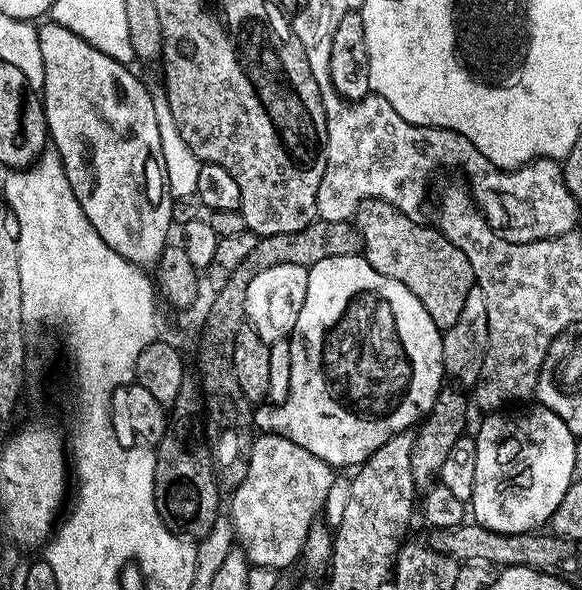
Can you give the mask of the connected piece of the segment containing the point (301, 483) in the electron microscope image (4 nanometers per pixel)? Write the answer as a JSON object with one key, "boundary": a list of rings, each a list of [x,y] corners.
{"boundary":[[[262,434],[252,446],[248,462],[248,474],[240,486],[233,489],[228,519],[233,524],[233,539],[237,547],[251,565],[256,568],[283,570],[294,564],[305,553],[306,539],[310,529],[315,527],[314,515],[322,508],[322,503],[330,496],[330,487],[334,484],[335,469],[320,458],[308,454],[304,446],[296,446],[287,436]]]}

